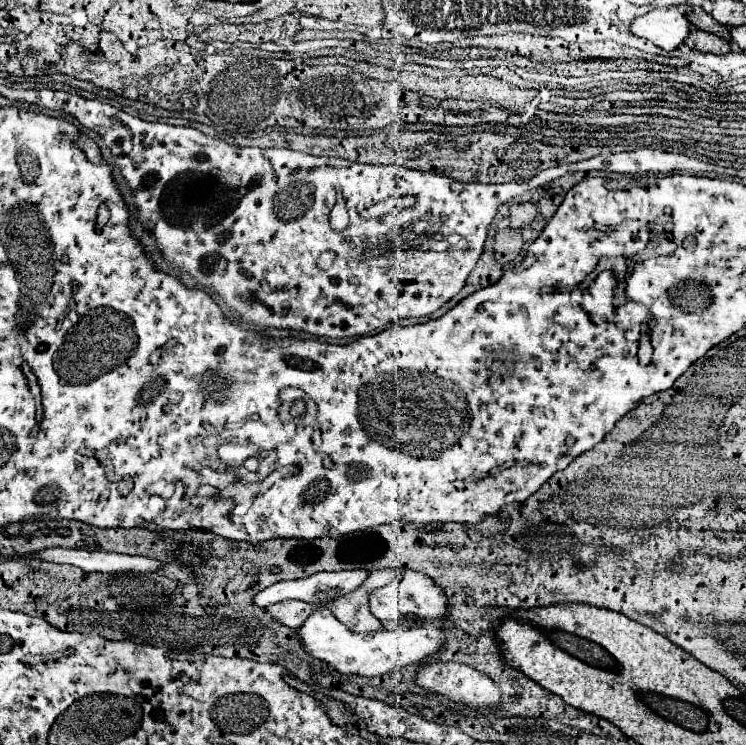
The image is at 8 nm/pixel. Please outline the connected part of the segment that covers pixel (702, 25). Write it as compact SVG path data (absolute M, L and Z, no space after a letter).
M686 6L684 8L688 20L692 22L694 28L700 28L704 32L710 32L710 34L716 34L720 38L724 38L726 42L730 42L730 28L722 26L720 22L716 22L708 12L704 12L702 8L694 8L694 6Z

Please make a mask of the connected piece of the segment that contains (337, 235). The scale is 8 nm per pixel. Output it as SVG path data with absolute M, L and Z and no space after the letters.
M38 90L38 102L36 104L40 108L50 108L56 112L64 112L64 116L76 118L84 128L96 132L106 142L106 146L112 150L114 164L118 166L120 174L124 176L128 188L134 192L134 206L136 206L140 224L154 234L154 242L168 264L172 264L174 268L178 268L184 274L190 274L196 280L196 284L202 286L204 290L208 290L208 292L212 290L214 294L218 294L226 302L226 306L236 314L236 318L244 324L252 324L252 326L260 326L260 328L298 330L298 332L306 332L306 334L318 336L318 338L362 338L362 336L378 332L378 328L386 328L388 324L392 324L398 318L420 318L420 316L434 314L438 308L442 308L450 298L454 298L462 290L468 274L472 272L472 268L476 266L476 262L482 256L482 248L484 248L490 224L492 224L498 208L502 204L514 200L516 196L522 196L528 190L534 190L534 188L538 188L538 186L542 186L554 178L560 178L566 172L602 170L602 172L620 172L620 174L644 174L644 172L662 172L662 174L694 172L694 174L700 174L700 172L710 172L716 168L722 170L716 164L700 162L700 160L688 158L684 154L668 154L668 152L656 150L656 148L640 148L634 152L600 154L596 158L582 160L582 162L570 164L570 166L548 168L542 174L534 176L530 180L530 184L526 184L526 182L522 182L522 184L518 184L518 182L464 184L464 182L456 182L448 176L440 176L434 172L408 170L402 166L368 166L368 164L348 162L342 158L316 158L316 156L310 156L304 152L284 150L284 148L240 148L240 146L226 144L224 140L210 138L210 136L206 136L194 128L170 126L170 124L160 124L160 122L144 122L140 118L134 118L134 116L110 106L110 104L102 104L98 100L86 100L82 96L66 94L66 92L58 92L58 90Z

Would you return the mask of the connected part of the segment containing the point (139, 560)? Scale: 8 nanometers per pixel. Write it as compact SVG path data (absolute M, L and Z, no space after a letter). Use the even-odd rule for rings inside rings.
M46 548L30 558L42 558L60 564L72 564L86 572L158 572L160 562L144 556L122 556L106 552L88 552L88 550L66 550L66 548Z

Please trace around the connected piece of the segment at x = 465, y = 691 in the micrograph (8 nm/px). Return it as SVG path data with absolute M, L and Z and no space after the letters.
M432 662L424 666L416 674L416 684L474 708L494 708L500 702L500 690L486 674L458 662Z

